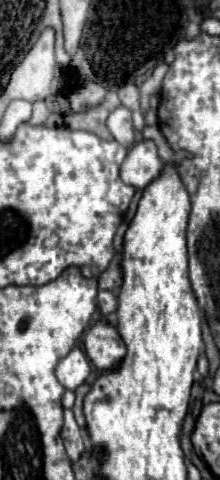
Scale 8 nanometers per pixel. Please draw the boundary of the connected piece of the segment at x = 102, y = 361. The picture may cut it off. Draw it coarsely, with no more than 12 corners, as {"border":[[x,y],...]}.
{"border":[[96,322],[84,338],[88,358],[100,372],[126,356],[118,330]]}

